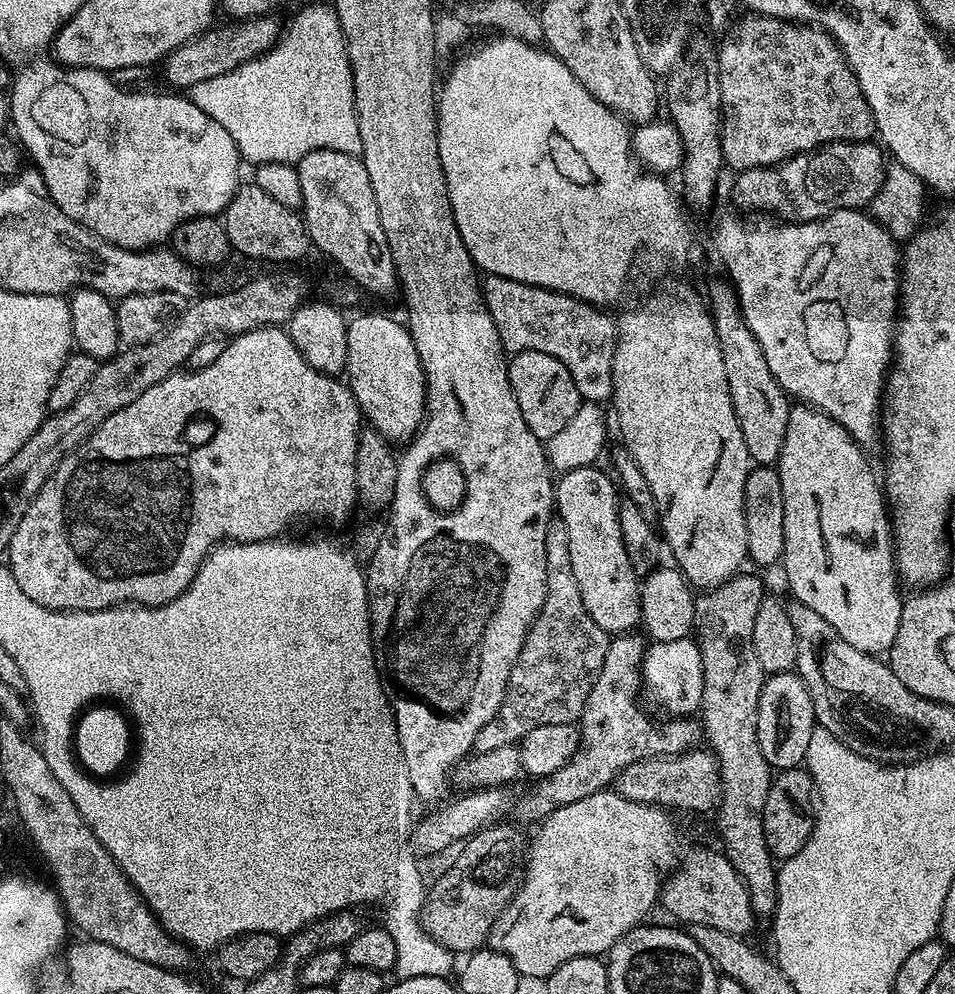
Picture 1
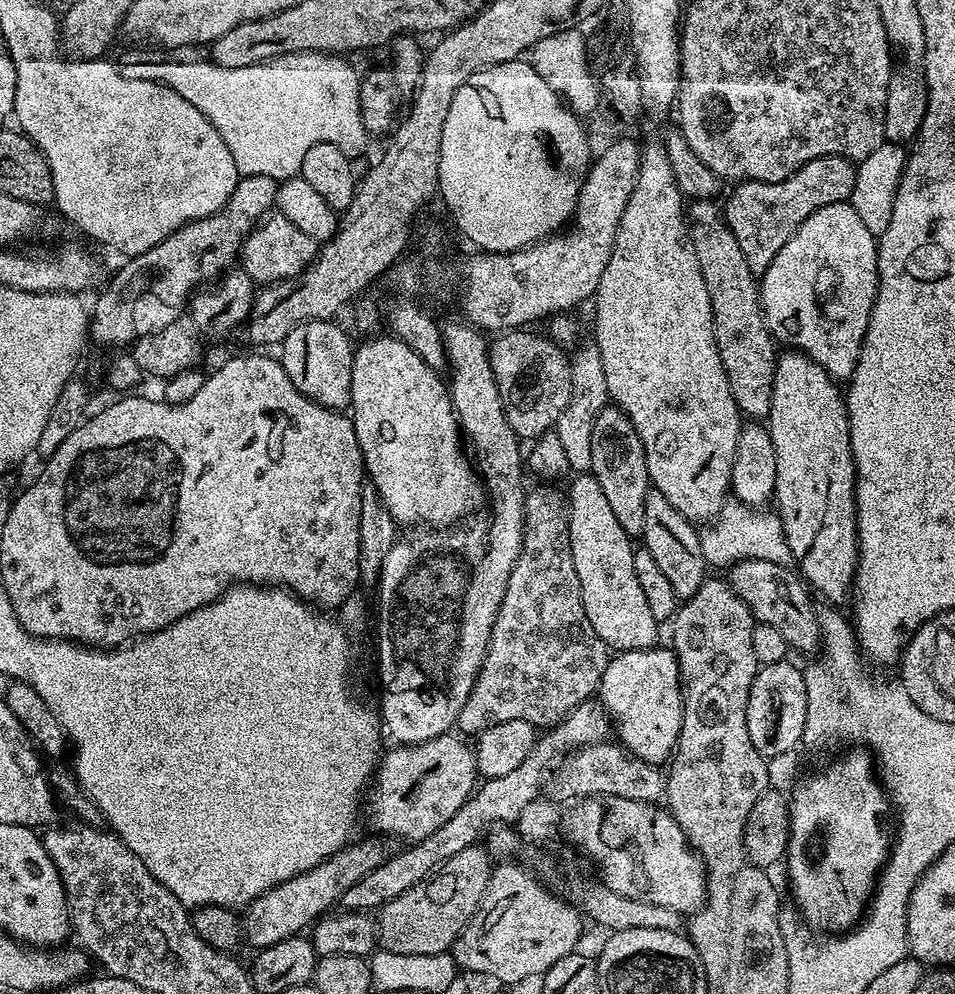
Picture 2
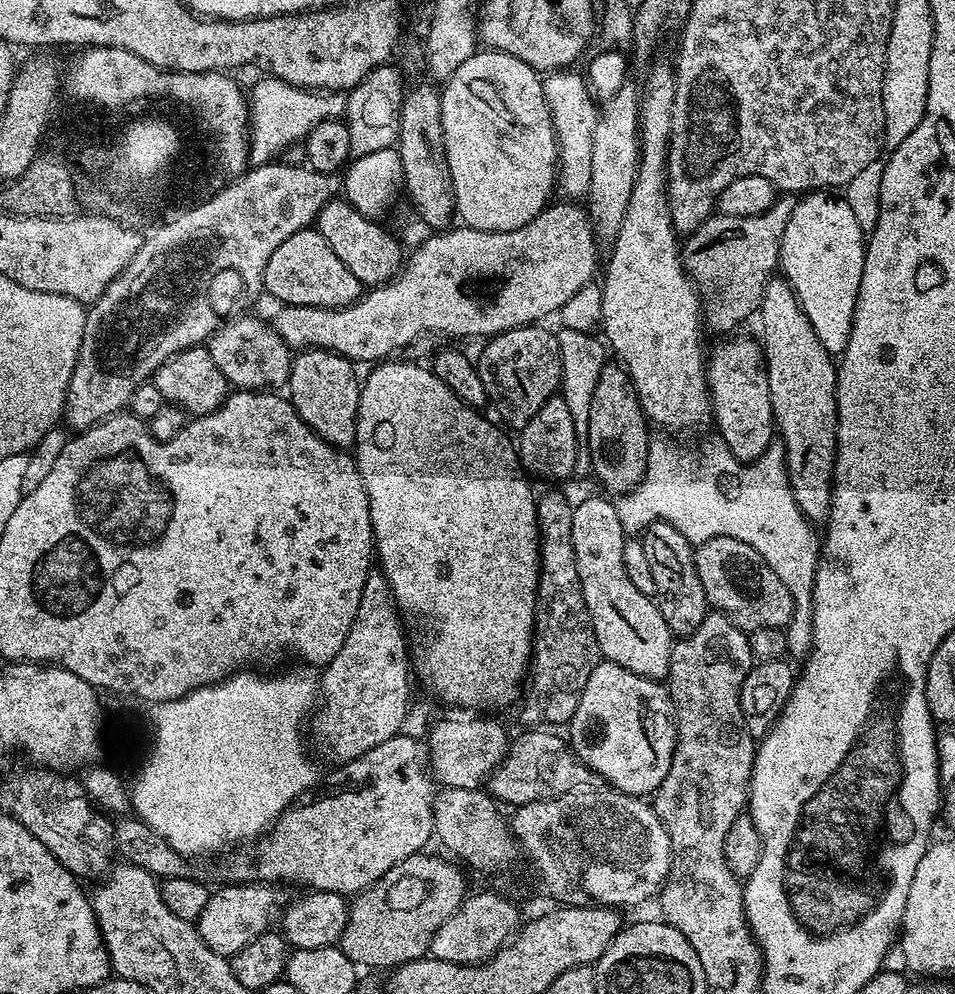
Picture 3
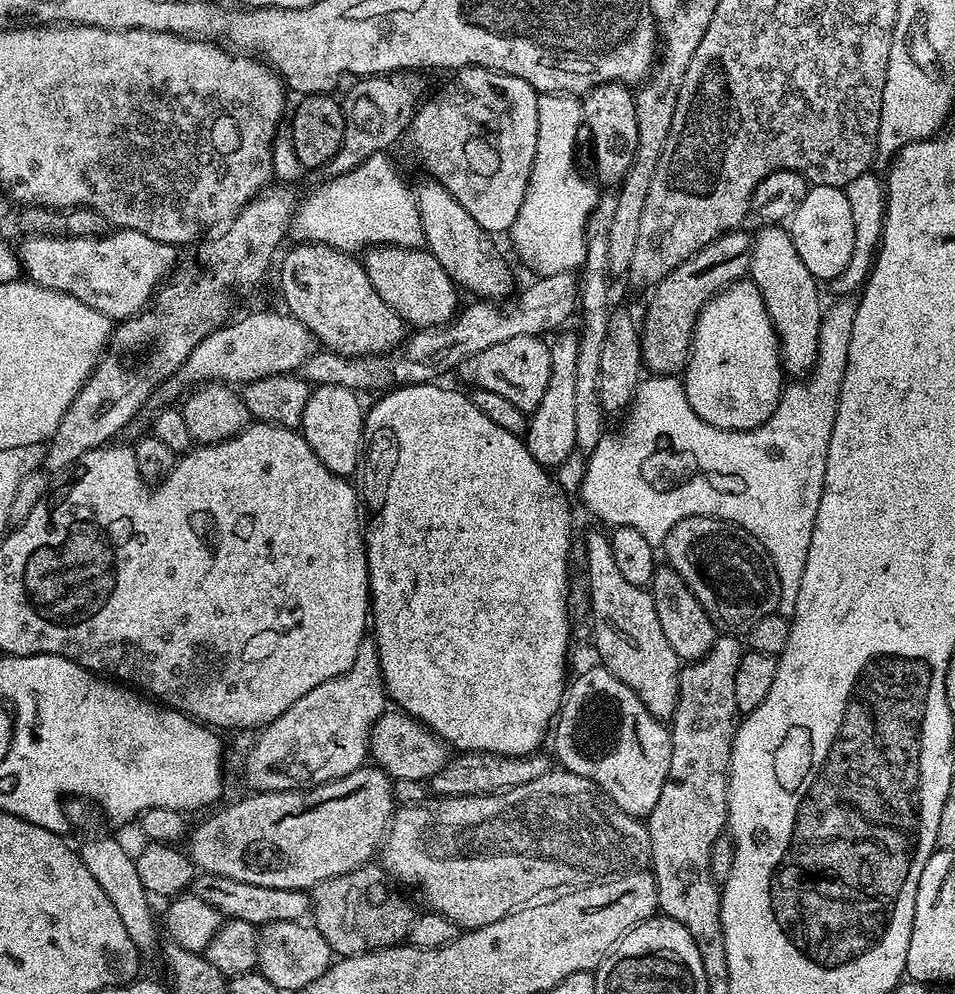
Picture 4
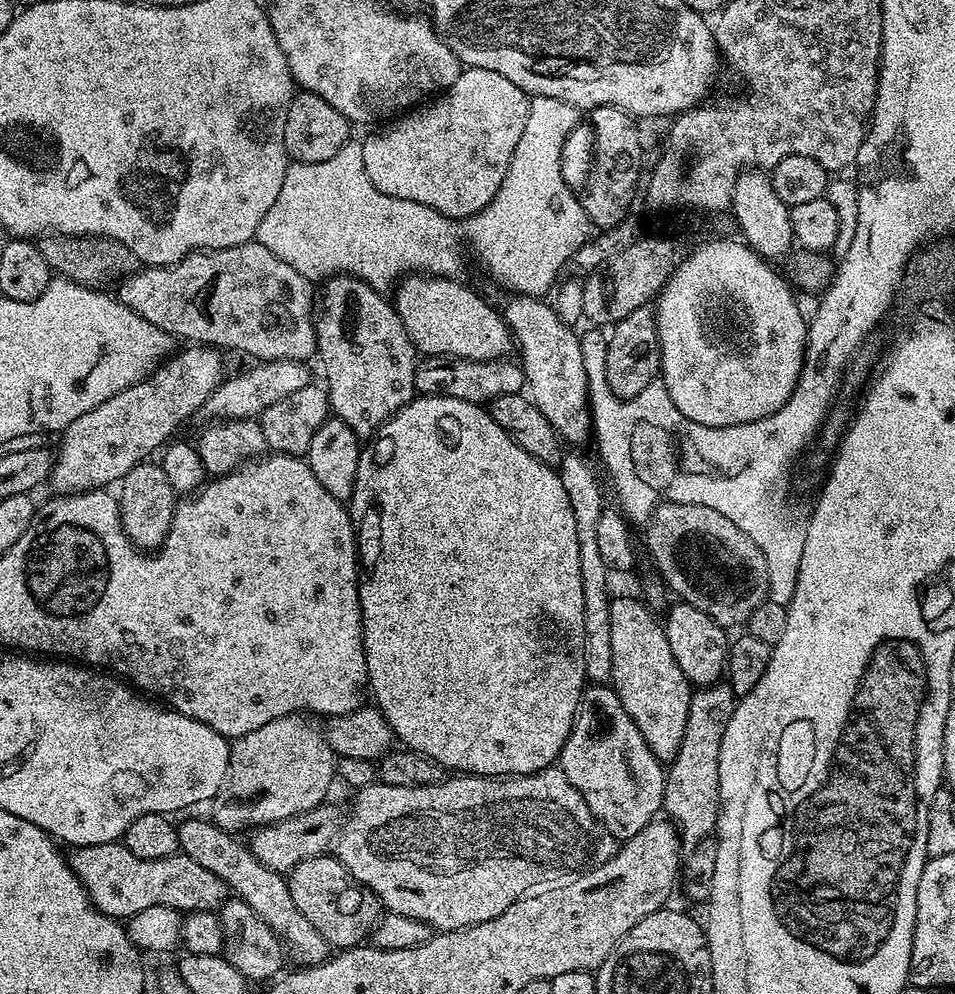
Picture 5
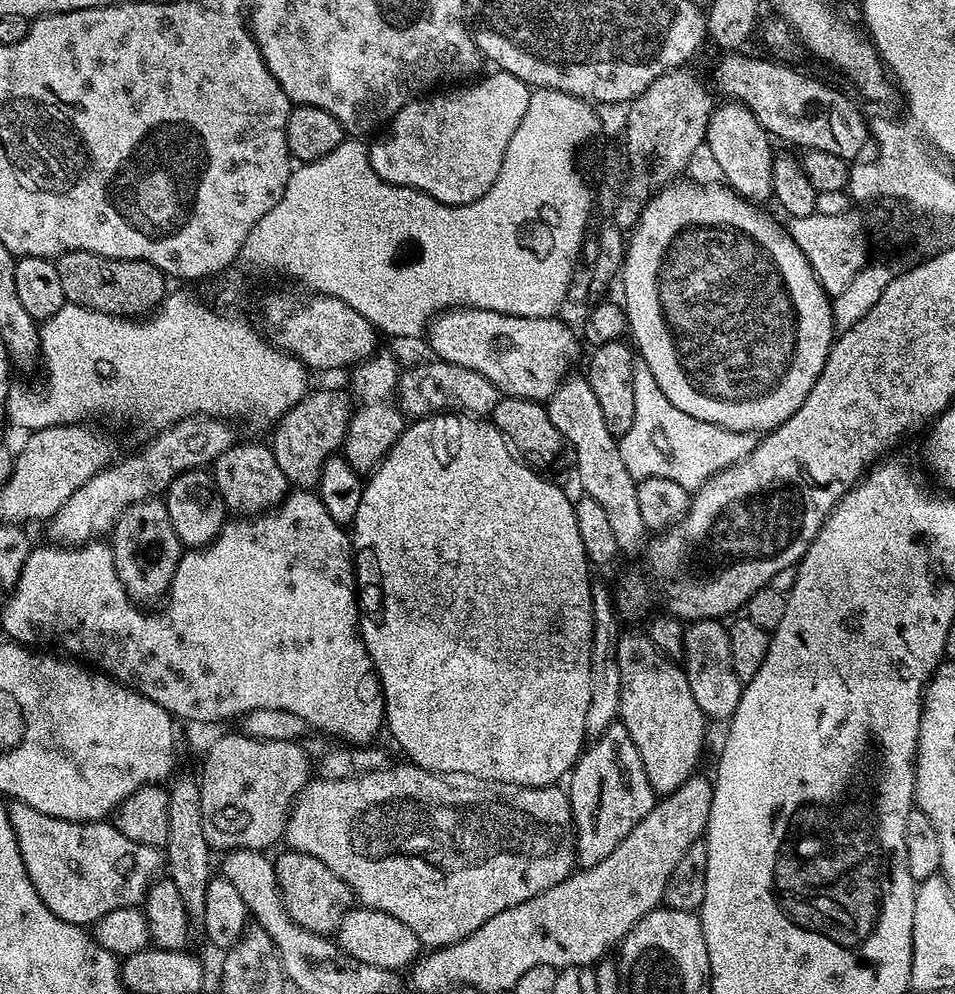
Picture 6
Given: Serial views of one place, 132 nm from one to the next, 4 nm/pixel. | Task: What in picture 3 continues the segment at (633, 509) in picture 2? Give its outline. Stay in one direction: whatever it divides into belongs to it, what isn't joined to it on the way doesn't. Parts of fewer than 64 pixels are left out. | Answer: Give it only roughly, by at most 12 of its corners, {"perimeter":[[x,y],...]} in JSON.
{"perimeter":[[607,363],[590,405],[591,475],[615,494],[648,468],[649,421]]}

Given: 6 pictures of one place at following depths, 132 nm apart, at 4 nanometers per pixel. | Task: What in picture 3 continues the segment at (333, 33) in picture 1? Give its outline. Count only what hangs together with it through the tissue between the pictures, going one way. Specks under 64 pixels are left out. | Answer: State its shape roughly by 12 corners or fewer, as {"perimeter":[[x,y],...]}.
{"perimeter":[[275,78],[250,88],[253,165],[345,111],[343,95]]}

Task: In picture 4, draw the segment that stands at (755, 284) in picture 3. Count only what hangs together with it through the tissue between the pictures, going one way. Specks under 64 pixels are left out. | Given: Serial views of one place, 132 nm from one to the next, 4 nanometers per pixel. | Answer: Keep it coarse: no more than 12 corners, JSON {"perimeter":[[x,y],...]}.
{"perimeter":[[722,234],[651,289],[651,375],[683,373],[696,315],[749,275],[753,237]]}

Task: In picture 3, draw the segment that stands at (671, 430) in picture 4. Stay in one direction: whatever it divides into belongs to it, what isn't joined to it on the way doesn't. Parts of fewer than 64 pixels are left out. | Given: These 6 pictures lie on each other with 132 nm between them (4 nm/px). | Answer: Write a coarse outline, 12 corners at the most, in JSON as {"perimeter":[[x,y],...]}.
{"perimeter":[[651,441],[618,522],[738,538],[790,590],[788,656],[812,652],[821,537],[783,443],[745,462],[708,444],[680,476]]}

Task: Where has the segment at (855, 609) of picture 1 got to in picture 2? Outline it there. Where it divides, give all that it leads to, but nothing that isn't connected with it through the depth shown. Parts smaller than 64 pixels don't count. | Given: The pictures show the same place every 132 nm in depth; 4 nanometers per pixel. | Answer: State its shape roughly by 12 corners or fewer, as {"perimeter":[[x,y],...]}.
{"perimeter":[[776,358],[774,508],[813,593],[860,559],[845,393]]}

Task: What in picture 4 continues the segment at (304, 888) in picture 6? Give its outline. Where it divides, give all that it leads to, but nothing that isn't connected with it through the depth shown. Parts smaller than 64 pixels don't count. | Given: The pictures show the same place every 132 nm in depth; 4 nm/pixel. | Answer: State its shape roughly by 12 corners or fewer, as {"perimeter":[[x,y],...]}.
{"perimeter":[[379,863],[310,892],[337,957],[407,941],[418,915]]}

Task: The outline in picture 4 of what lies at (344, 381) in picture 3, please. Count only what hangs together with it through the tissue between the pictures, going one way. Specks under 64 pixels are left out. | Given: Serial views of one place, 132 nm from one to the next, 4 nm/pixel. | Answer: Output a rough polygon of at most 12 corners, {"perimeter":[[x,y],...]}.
{"perimeter":[[317,384],[299,426],[326,470],[357,475],[366,408]]}

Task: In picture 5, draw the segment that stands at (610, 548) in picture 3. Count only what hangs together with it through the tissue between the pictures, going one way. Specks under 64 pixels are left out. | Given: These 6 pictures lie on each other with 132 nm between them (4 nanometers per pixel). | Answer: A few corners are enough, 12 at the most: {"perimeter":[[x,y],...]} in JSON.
{"perimeter":[[640,600],[610,606],[610,684],[670,762],[694,688]]}

